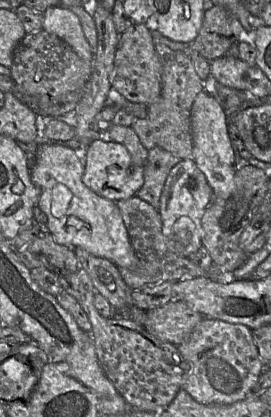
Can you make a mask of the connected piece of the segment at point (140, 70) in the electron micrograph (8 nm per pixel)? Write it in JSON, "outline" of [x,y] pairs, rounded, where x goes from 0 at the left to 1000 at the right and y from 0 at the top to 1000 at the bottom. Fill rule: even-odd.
{"outline":[[[502,58],[446,84],[428,122],[413,209],[465,240],[542,254],[568,247],[594,218],[594,153],[572,120],[572,103],[535,58]]]}

